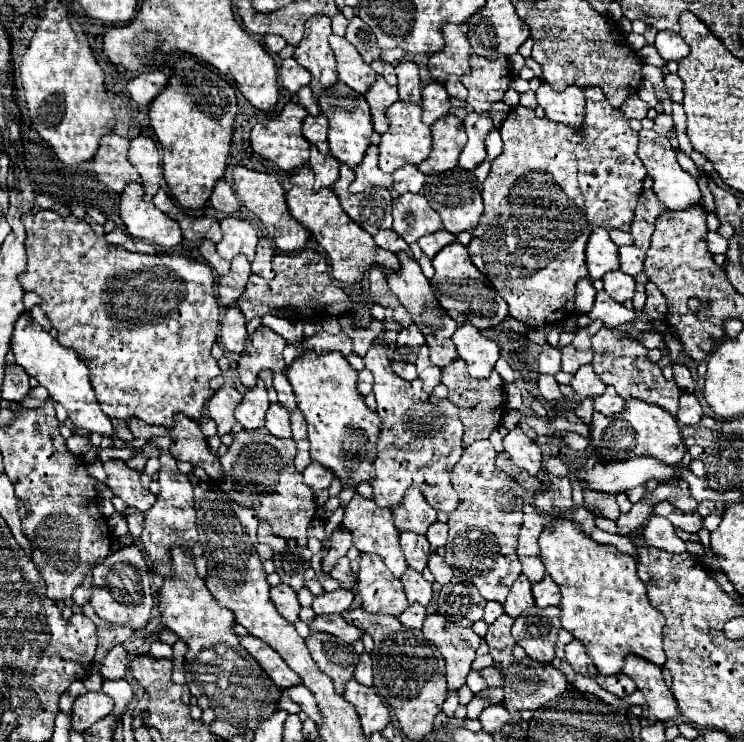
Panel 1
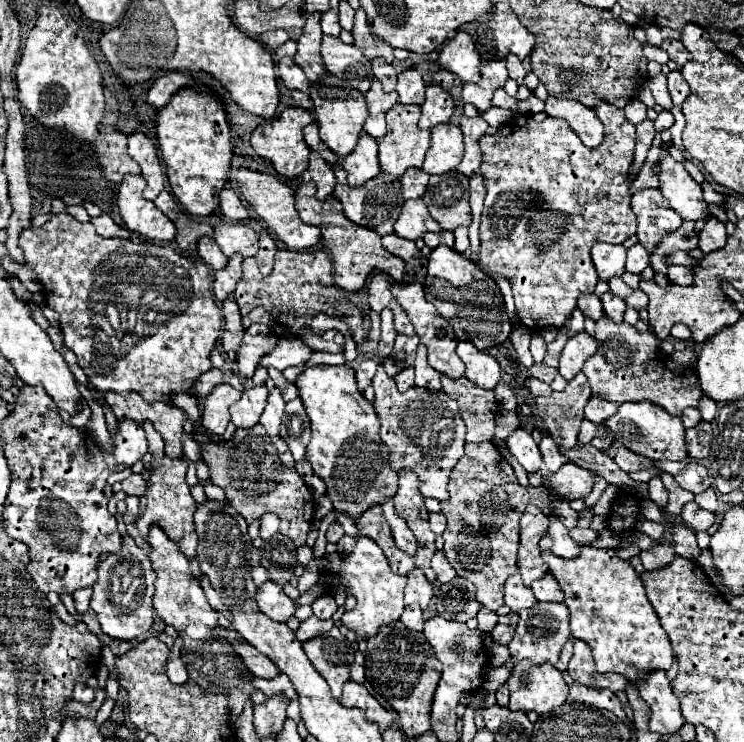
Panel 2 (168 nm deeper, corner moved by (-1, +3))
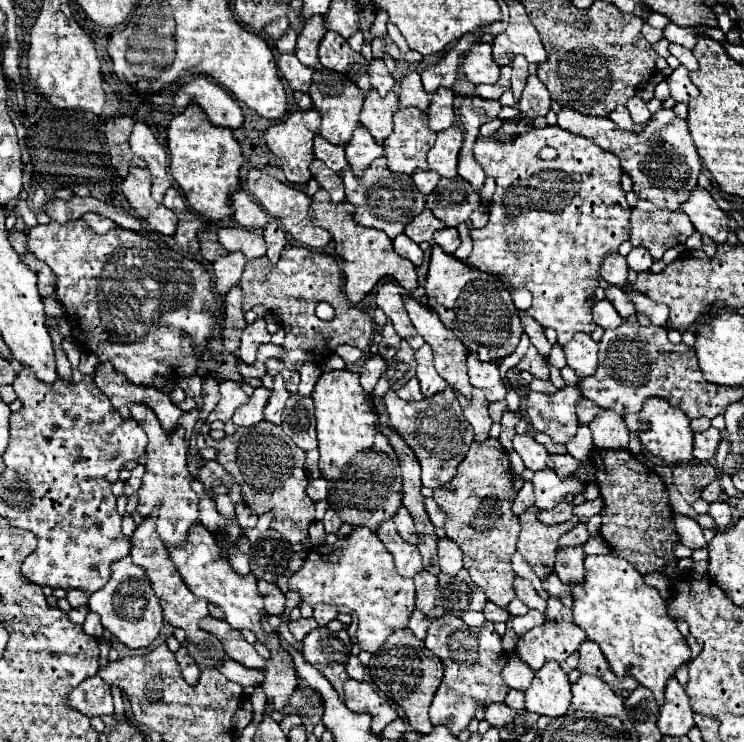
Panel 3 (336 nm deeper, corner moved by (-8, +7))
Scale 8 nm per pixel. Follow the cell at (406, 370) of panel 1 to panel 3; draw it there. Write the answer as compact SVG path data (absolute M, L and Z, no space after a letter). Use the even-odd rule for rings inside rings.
M412 377L400 391L397 391L398 397L404 399L404 401L422 401L422 393L420 393L420 387L418 387L418 381L416 377Z

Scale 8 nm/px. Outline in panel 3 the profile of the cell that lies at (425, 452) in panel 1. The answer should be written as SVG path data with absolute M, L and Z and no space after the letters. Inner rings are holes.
M452 387L436 393L436 397L424 397L420 403L402 401L396 393L384 397L392 427L404 437L404 441L414 449L422 467L422 485L436 489L448 483L456 475L458 463L466 457L468 445L472 443L472 425L462 415L456 393Z

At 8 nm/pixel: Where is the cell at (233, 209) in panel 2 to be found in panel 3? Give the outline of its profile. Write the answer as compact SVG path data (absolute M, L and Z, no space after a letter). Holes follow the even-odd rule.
M238 191L232 197L232 207L234 219L246 229L262 229L268 223L266 211L262 211L262 207L256 205L244 191Z

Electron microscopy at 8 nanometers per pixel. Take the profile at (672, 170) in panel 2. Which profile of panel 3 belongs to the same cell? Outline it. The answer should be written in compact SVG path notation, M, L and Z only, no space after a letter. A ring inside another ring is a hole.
M696 187L692 191L692 195L688 197L688 201L682 205L682 211L690 217L692 225L696 227L698 233L708 235L714 243L726 243L728 237L728 215L716 205L716 201L712 199L712 195L702 189Z

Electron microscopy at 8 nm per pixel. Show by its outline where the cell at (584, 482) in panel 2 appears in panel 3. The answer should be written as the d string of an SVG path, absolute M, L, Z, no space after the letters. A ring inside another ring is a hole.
M552 469L536 471L532 485L534 485L534 507L536 509L552 509L560 501L564 501L564 495L568 493L578 495L584 491L584 485L578 479L574 477L558 479L558 475Z

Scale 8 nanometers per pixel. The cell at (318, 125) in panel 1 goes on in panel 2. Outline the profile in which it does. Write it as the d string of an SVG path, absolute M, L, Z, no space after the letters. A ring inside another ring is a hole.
M317 121L309 123L309 125L303 129L303 135L305 135L305 143L309 145L309 149L317 151L329 165L335 165L335 163L337 163L339 157L319 139L319 125L317 125Z

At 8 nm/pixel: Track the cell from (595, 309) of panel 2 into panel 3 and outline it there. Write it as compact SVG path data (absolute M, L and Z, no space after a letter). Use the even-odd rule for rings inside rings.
M602 299L592 307L594 323L604 327L604 329L616 329L622 325L622 317L616 313L616 309L610 305L610 301Z

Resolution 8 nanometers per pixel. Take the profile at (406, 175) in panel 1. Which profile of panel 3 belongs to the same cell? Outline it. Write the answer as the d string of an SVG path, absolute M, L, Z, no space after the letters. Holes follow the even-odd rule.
M416 171L412 175L412 179L414 179L414 183L416 183L416 187L418 187L420 193L430 195L434 191L436 183L440 181L440 175L436 171Z

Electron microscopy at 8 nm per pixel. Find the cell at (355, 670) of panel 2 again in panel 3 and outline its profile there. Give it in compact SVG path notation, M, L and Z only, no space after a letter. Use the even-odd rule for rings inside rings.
M350 657L348 659L348 663L346 663L346 671L348 671L348 675L352 677L352 679L356 679L356 681L362 681L364 679L364 665L360 663L360 659L358 657Z

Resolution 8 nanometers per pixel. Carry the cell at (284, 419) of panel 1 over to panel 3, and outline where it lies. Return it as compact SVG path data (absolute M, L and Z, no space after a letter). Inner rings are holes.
M280 375L274 377L274 385L272 385L272 395L264 407L264 419L274 423L274 425L280 425L280 417L282 417L282 411L284 411L284 403L286 399L290 397L290 393L286 391L284 387L284 381Z

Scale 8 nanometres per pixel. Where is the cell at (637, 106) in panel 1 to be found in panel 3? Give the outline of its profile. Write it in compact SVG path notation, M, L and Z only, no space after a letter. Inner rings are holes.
M632 97L626 103L626 109L628 109L628 113L630 113L630 117L632 117L634 123L648 123L650 117L652 117L650 111L648 111L648 107L646 107L646 103L640 97Z

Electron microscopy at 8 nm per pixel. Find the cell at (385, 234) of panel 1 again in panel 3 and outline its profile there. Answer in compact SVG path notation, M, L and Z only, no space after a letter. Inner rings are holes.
M404 233L394 239L394 251L396 251L400 257L412 261L412 265L416 265L416 267L422 265L422 249L420 249L414 241L410 241Z

